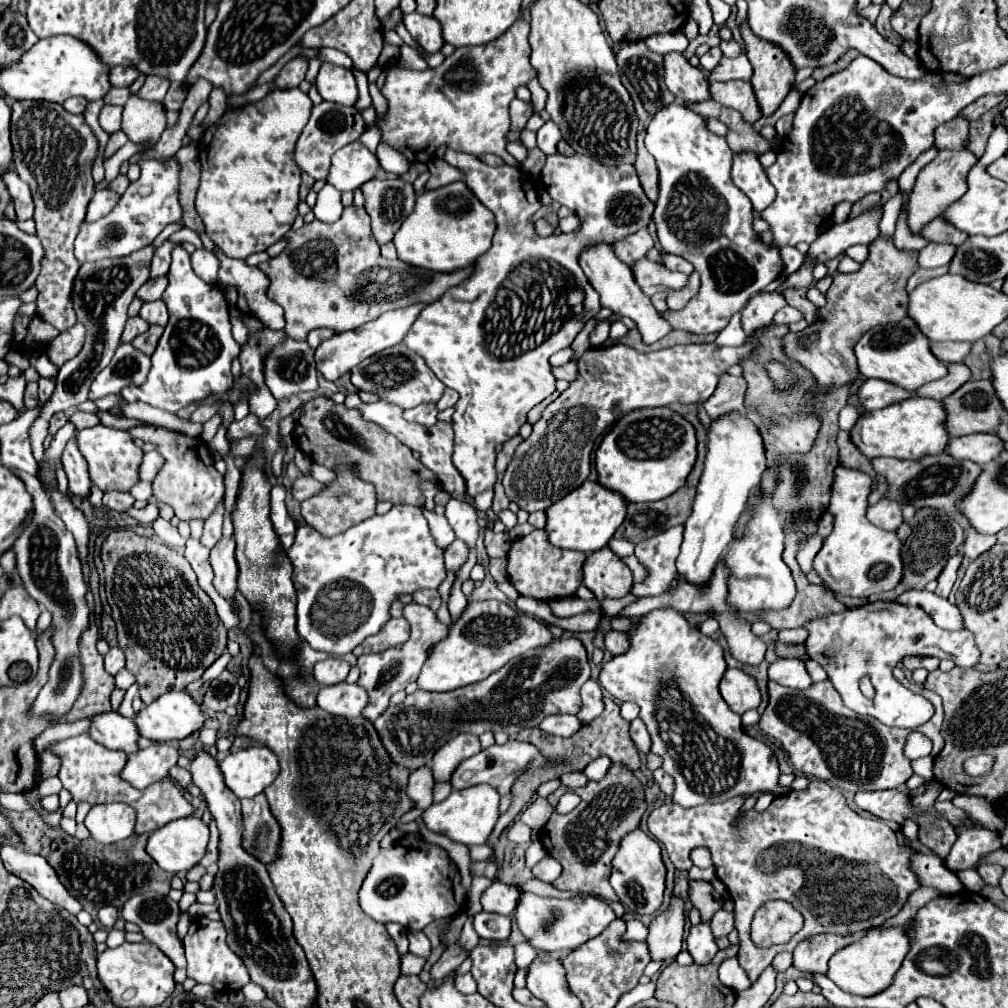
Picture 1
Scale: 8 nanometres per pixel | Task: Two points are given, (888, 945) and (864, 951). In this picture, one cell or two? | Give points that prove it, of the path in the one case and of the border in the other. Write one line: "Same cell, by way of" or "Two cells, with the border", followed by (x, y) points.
Same cell, by way of (877, 947)

